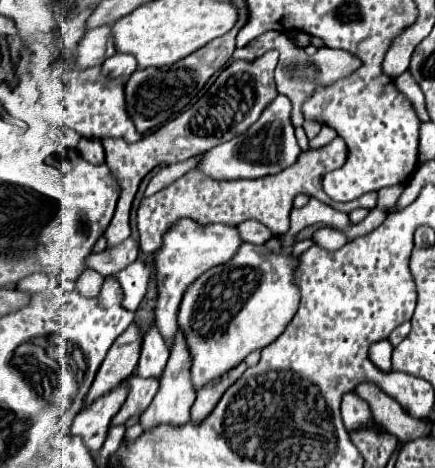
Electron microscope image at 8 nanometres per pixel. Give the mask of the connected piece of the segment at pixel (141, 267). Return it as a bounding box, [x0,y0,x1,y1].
[116,259,152,311]

